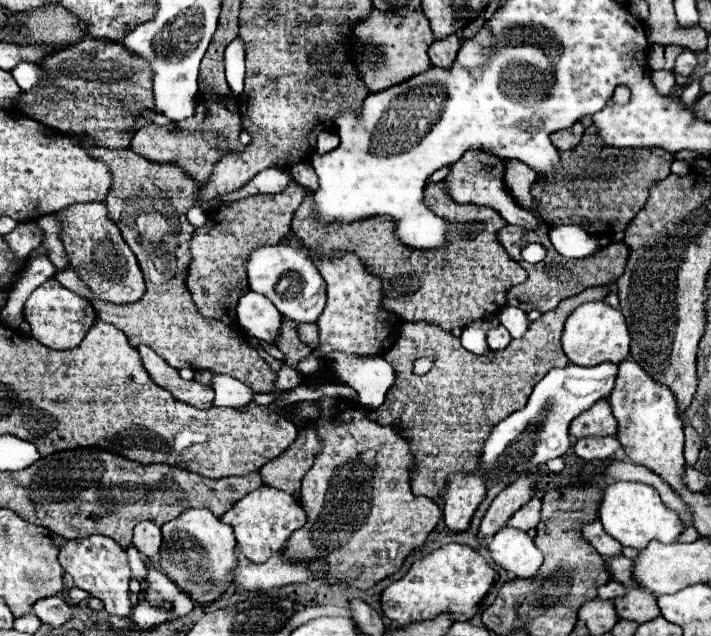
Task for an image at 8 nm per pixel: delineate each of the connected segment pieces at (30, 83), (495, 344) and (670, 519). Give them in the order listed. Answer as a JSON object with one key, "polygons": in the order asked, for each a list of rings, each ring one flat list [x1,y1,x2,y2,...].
{"polygons":[[[20,62,14,70,12,70,12,76,14,80,18,82,20,90,30,90,32,87,48,84,48,78,44,71,38,68,36,64,30,64,30,62]],[[502,324,488,332,488,346,490,346,490,350,504,350,510,344,510,340,512,340,512,336]],[[614,482,608,484,602,490,600,506,598,506,598,518,604,524,604,530,618,540,622,546,632,546,632,548,646,548,650,540,660,540,664,544,674,542,676,536,684,530,680,524,680,518,674,512,668,512,664,508,658,492,640,482]]]}

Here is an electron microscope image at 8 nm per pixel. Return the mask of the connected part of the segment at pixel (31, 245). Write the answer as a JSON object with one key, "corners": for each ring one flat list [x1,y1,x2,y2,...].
{"corners":[[36,222,20,224,12,234,6,234,2,238,8,244,16,264,22,264,22,260,42,244,42,230,36,226]]}

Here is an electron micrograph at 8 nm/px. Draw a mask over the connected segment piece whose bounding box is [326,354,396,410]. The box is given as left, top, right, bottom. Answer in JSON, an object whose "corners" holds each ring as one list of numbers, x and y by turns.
{"corners":[[326,356,334,364,336,376,342,384,348,384,358,392,358,400,364,408,378,408,384,402,386,392,396,380,394,368,382,356]]}

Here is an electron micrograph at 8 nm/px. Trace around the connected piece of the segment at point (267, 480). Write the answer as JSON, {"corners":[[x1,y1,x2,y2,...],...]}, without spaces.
{"corners":[[312,426,300,428,296,442,278,458,270,460,260,468,260,476,264,484,298,496,300,482,304,474,312,468,316,452,320,452,320,440,314,428]]}

